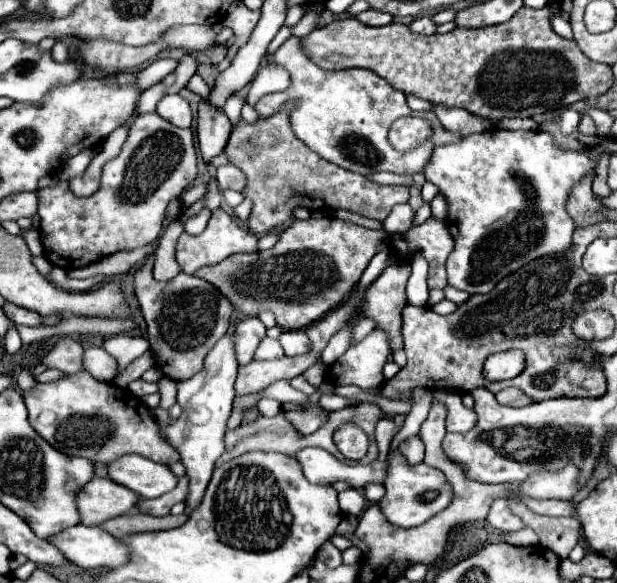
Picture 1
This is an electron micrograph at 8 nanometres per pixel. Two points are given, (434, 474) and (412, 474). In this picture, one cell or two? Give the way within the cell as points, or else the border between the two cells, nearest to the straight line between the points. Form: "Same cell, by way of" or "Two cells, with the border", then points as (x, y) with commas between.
Same cell, by way of (430, 479)

